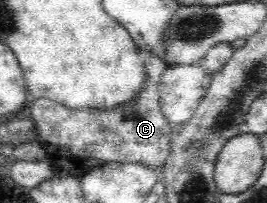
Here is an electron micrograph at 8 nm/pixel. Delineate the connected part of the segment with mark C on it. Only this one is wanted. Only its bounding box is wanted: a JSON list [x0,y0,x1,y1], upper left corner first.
[28,50,171,177]

